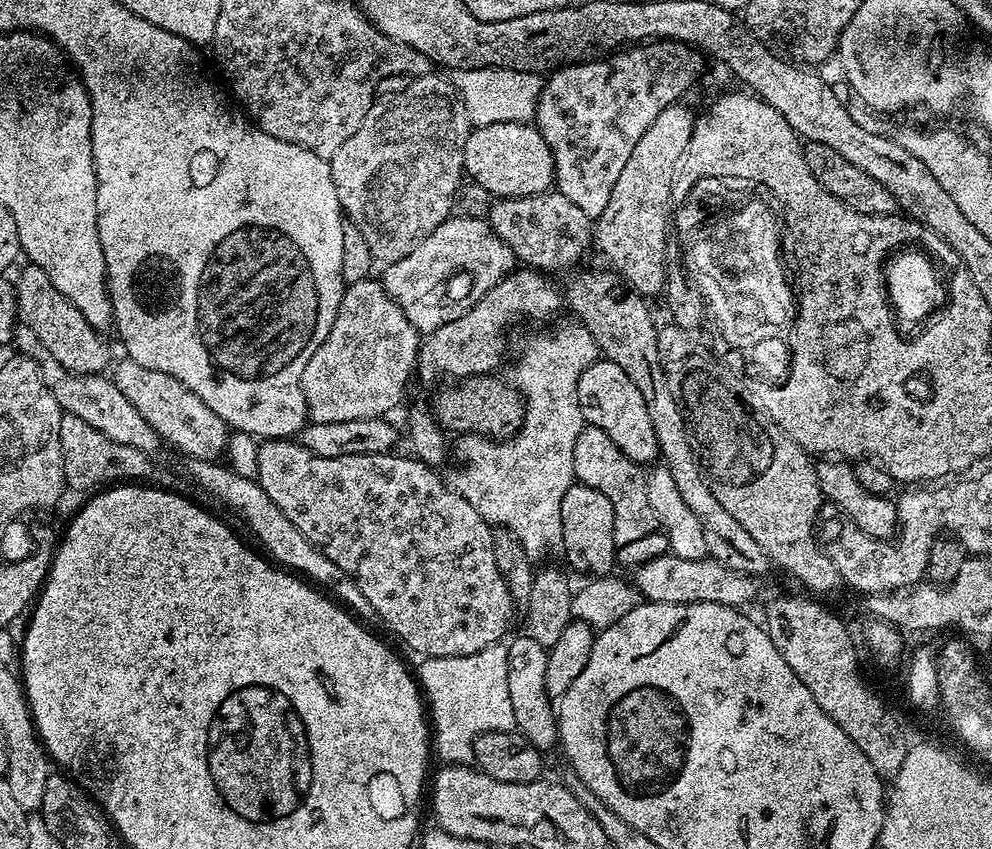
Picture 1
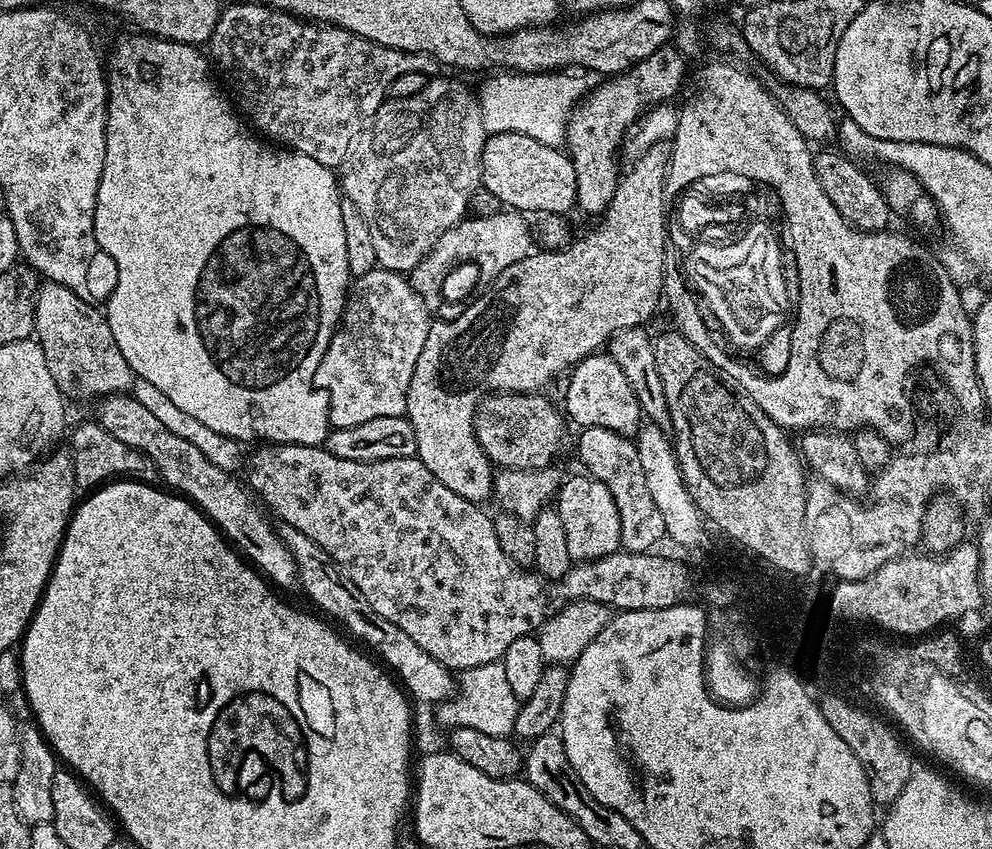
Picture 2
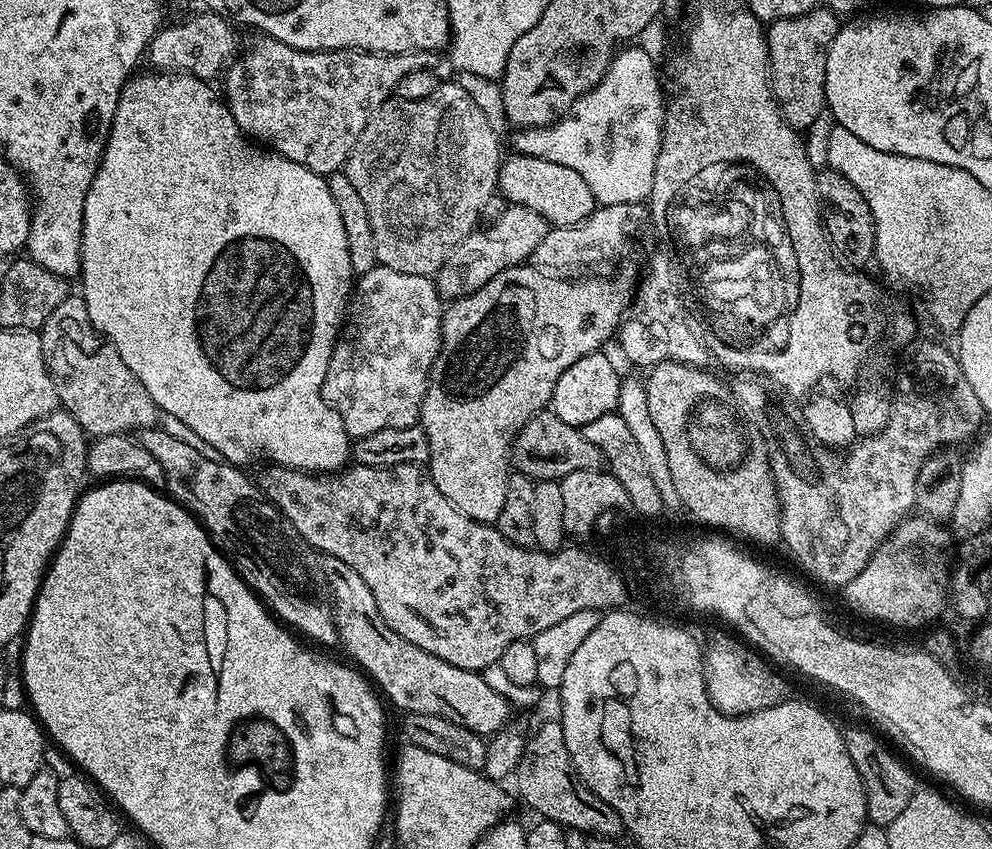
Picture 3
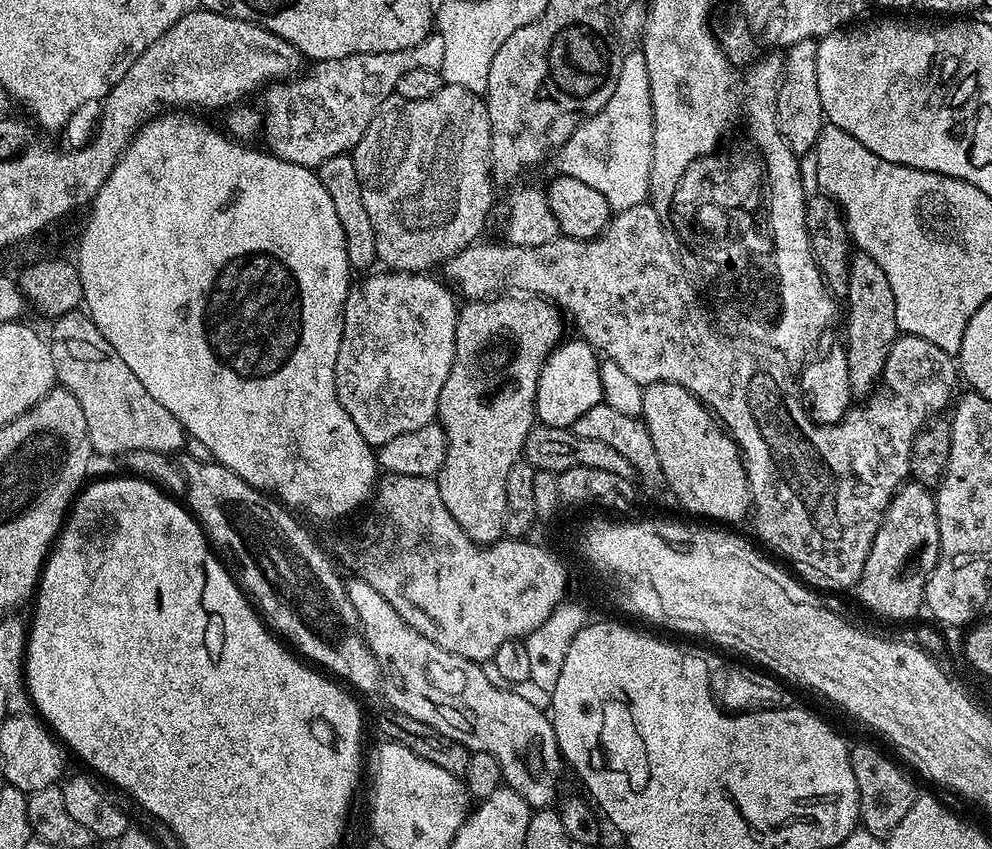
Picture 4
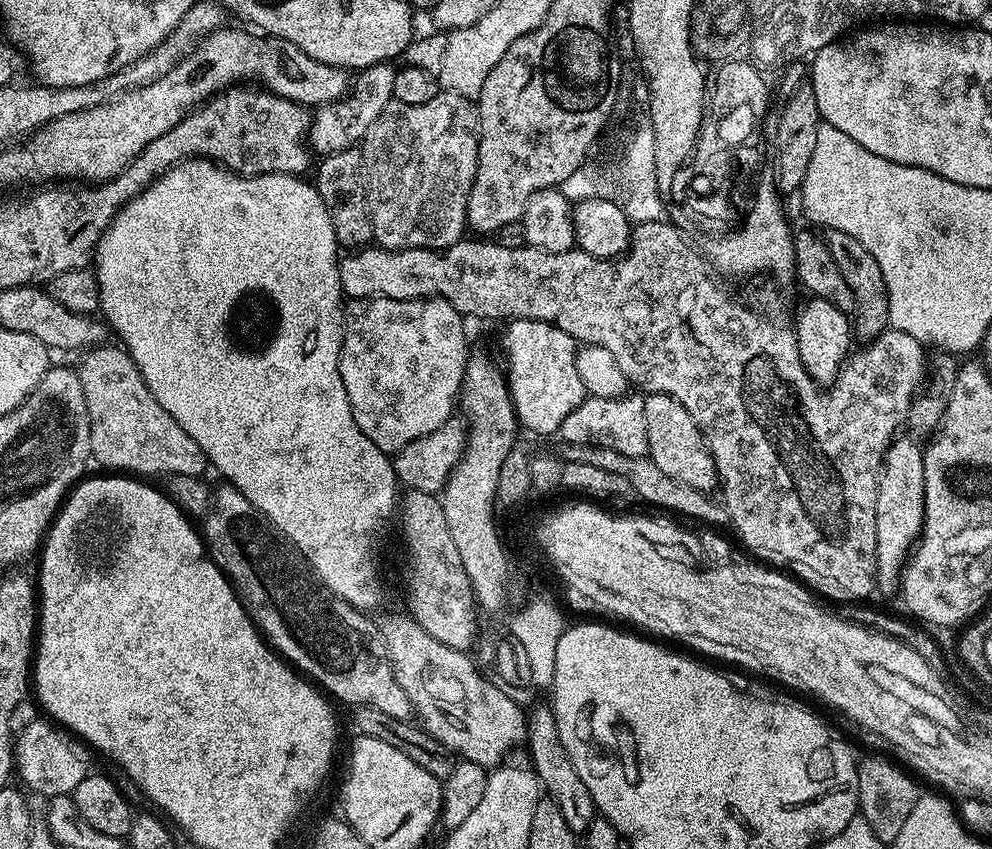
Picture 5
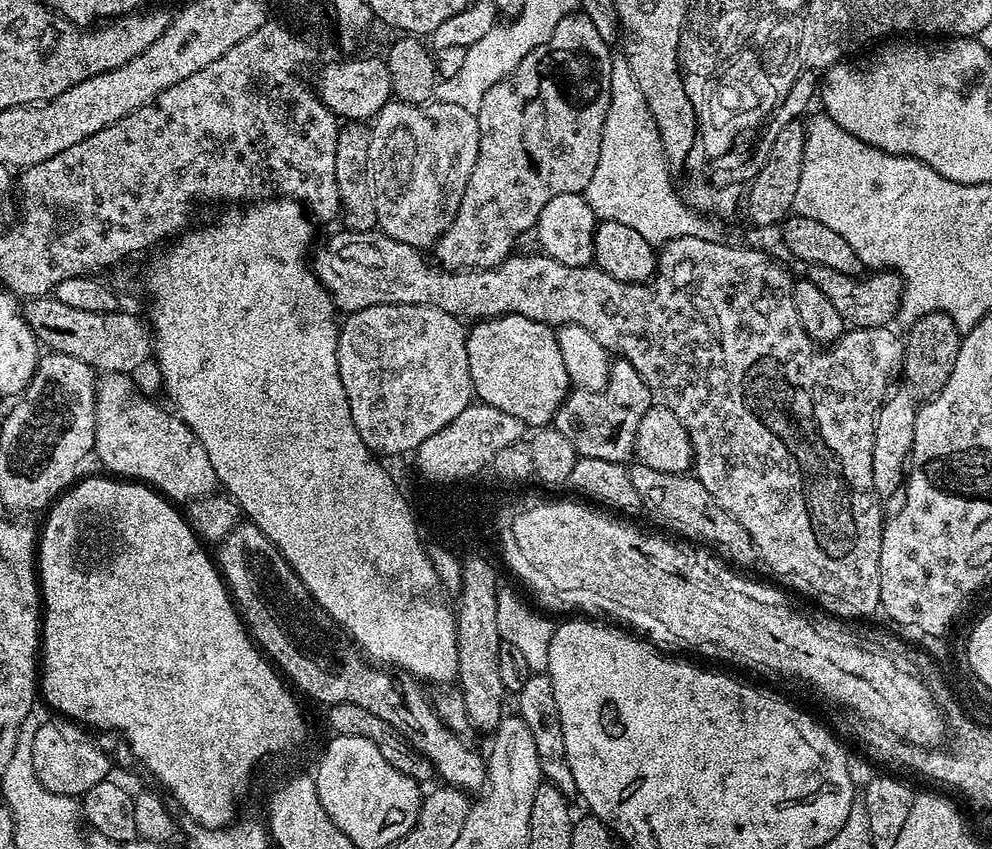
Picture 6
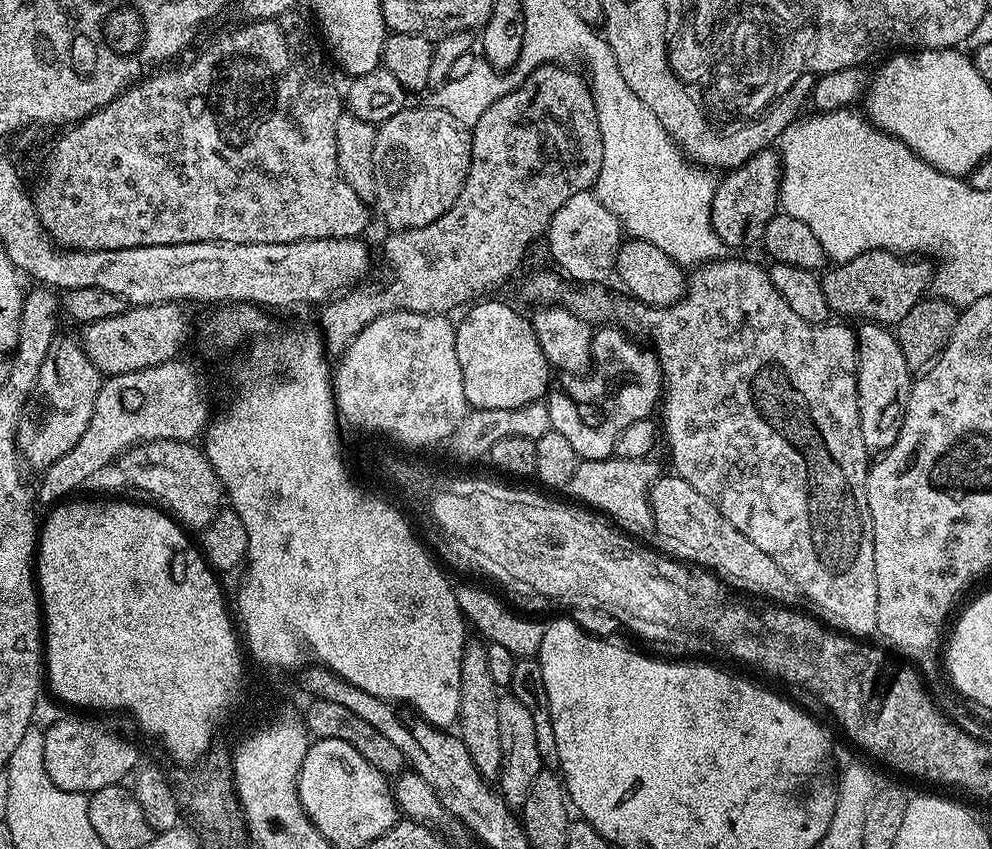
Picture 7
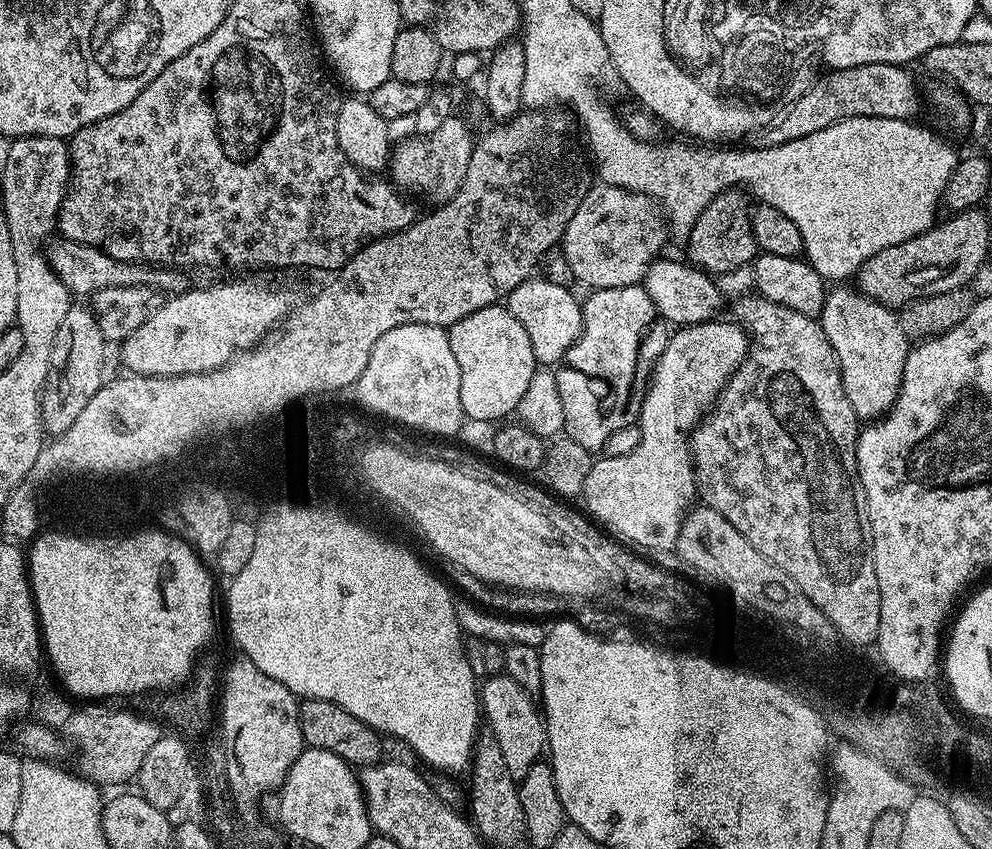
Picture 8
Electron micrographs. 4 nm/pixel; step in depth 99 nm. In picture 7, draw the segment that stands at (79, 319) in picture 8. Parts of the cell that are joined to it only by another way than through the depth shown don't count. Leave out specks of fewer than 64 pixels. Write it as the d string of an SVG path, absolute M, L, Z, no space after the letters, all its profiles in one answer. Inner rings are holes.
M57 334L52 339L47 358L42 362L42 370L38 370L36 388L38 396L40 392L40 404L25 404L18 422L16 450L27 467L29 464L43 470L58 462L62 454L74 450L78 438L82 438L82 434L86 434L86 426L90 426L90 414L94 414L94 402L101 383L102 373L96 369L94 362L90 362L79 339L75 335Z

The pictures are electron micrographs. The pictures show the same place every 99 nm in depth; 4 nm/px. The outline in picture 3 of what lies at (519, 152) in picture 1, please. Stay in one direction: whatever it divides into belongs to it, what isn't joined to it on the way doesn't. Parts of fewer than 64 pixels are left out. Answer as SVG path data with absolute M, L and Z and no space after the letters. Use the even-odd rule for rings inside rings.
M512 154L500 165L500 182L498 192L508 200L509 205L526 206L542 218L553 228L574 226L589 216L596 207L594 194L590 194L590 186L575 170L569 166L560 166L555 162L548 162L543 158L534 158L519 154Z

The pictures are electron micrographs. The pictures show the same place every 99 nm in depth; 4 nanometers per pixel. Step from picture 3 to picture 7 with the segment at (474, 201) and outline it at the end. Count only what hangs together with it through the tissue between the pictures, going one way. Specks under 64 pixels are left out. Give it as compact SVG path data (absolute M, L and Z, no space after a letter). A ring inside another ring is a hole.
M404 107L398 114L394 114L394 118L379 125L374 138L374 204L375 207L380 207L385 222L392 230L426 226L442 218L442 214L446 214L446 210L454 206L458 194L462 194L462 186L470 170L471 131L444 108L412 107Z

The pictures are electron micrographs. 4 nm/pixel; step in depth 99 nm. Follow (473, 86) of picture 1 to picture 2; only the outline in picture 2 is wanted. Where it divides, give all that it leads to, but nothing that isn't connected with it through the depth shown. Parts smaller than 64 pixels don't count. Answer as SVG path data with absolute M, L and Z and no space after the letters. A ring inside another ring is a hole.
M552 70L537 73L500 72L478 90L483 128L494 133L520 133L543 145L561 147L573 109L602 82L599 72Z

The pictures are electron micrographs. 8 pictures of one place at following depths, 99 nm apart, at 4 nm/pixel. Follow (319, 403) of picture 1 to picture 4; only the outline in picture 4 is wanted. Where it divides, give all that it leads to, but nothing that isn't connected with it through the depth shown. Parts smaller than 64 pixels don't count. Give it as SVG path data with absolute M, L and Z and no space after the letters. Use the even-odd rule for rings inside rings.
M380 270L377 276L368 276L357 284L355 281L349 287L334 386L336 400L342 402L342 410L350 414L354 426L358 426L358 434L362 434L368 444L385 444L397 434L418 430L437 419L438 394L442 394L442 386L446 386L446 376L454 362L458 311L455 299L447 283L439 284L432 274L419 272Z

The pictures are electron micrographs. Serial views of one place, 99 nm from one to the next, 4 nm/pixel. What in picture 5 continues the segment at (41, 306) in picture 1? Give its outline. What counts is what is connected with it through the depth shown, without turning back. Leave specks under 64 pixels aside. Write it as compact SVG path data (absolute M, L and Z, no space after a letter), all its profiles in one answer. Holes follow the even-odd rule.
M108 347L87 349L76 368L90 418L91 459L104 467L101 469L139 474L144 478L164 475L203 477L209 462L198 442L194 442L194 438L190 438L190 434L158 406L158 398L150 394L138 366L123 347Z

